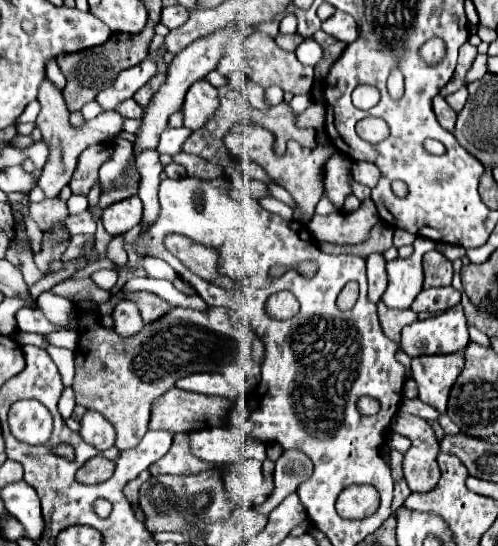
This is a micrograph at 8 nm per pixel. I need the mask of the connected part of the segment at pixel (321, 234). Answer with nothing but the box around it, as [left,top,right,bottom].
[308,199,379,244]

